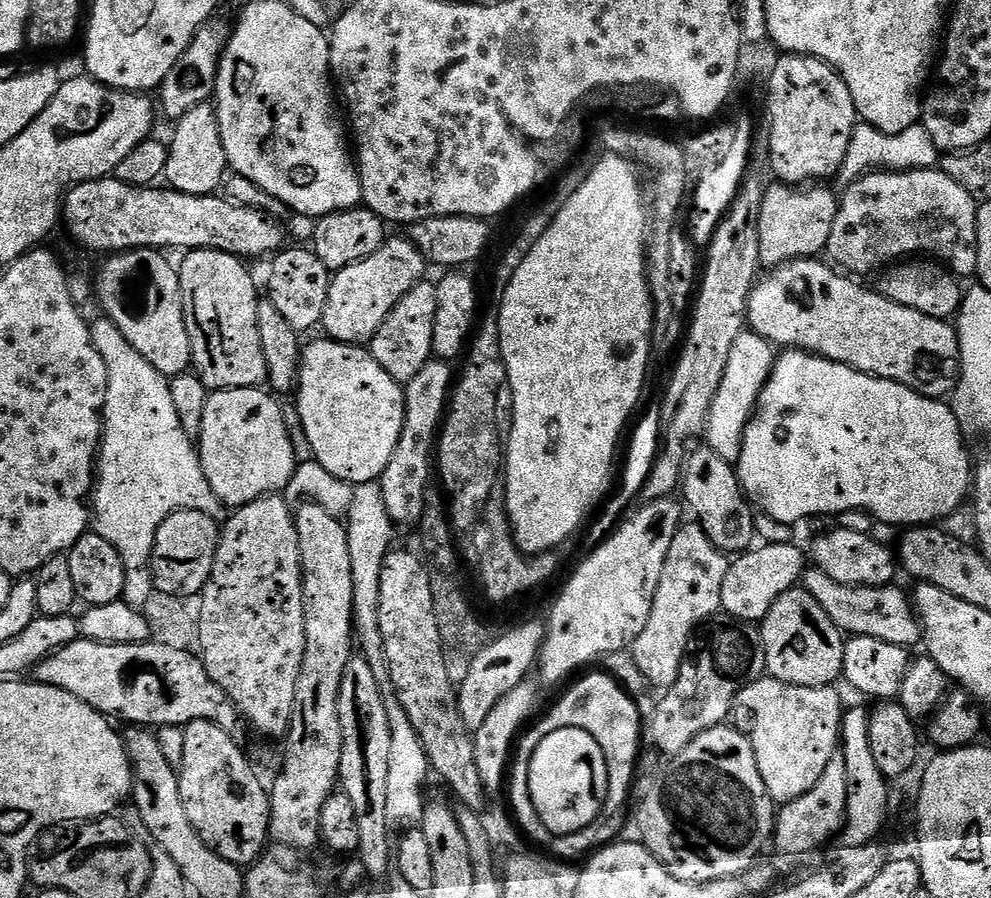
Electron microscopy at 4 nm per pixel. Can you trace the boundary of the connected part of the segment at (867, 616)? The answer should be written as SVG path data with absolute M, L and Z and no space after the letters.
M812 566L803 575L802 587L814 598L826 614L849 637L869 636L878 638L882 642L897 644L911 649L912 644L919 645L922 640L920 618L916 615L913 601L897 586L887 588L855 588L849 584L836 584L830 574L826 574L818 567Z

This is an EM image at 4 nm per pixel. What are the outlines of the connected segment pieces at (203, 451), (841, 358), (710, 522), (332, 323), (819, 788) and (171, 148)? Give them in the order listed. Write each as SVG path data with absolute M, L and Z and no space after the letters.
M263 387L222 388L213 391L208 397L198 437L200 465L206 474L206 482L210 482L210 490L214 490L214 494L218 494L218 498L229 509L241 508L263 496L283 493L296 472L296 448L292 445L292 436L284 421L284 412L275 399L279 400Z
M820 258L787 261L763 278L757 279L748 299L747 323L751 331L784 350L803 350L825 356L878 378L896 380L916 389L923 396L944 398L956 387L960 375L959 334L947 319L928 317L923 312L899 305L871 287L855 284L835 267L827 268Z
M701 446L697 452L696 449L689 451L682 477L683 492L683 503L692 507L693 514L697 516L693 517L698 521L700 528L706 530L710 542L714 542L721 552L741 554L753 547L757 513L744 487L740 485L740 477L736 475L735 467L718 458L718 454L714 454L712 448Z
M400 236L385 239L383 246L374 250L370 258L362 258L362 262L354 262L354 266L346 266L331 277L322 321L322 328L331 339L357 346L371 341L378 326L386 322L386 314L398 306L402 294L425 279L424 255L413 240Z
M838 750L834 758L830 758L826 770L822 770L822 778L814 782L811 790L806 790L802 798L794 798L789 804L783 805L777 811L774 825L774 844L780 852L812 852L820 848L832 835L839 833L846 822L848 813L848 758L843 751Z
M211 103L194 106L182 119L175 121L172 140L168 144L168 161L163 179L175 192L210 196L225 183L229 171L226 150L222 146L220 123Z

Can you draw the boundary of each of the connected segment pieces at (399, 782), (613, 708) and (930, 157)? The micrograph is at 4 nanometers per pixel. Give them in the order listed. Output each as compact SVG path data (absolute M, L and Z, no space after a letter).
M379 481L354 486L350 510L344 517L345 540L349 543L351 573L354 583L354 610L352 611L353 635L359 653L369 663L370 670L383 694L386 716L390 721L389 785L386 786L387 820L391 825L418 826L423 823L426 800L422 798L422 784L430 774L425 748L402 709L390 678L388 659L385 658L384 639L378 622L378 599L381 593L381 574L385 558L393 547L395 525L386 512Z
M596 672L593 676L583 676L528 733L525 731L519 737L514 752L528 752L526 762L531 762L534 750L542 742L542 738L546 738L546 734L559 728L584 728L598 742L609 769L616 766L636 768L642 760L642 722L628 722L642 720L641 710L636 709L636 704L632 701L635 699L625 691L621 681L611 675L608 677Z
M860 122L850 138L850 150L846 150L846 158L834 180L840 183L841 189L846 189L873 170L907 172L913 168L936 168L941 160L942 154L934 146L934 138L926 134L923 123L910 126L910 130L902 130L902 134L882 134L882 130Z

